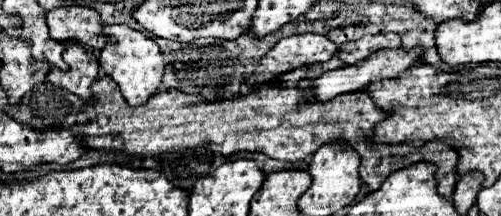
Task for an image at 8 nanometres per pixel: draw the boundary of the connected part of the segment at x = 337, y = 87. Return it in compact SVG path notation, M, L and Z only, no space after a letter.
M415 47L411 51L405 51L405 49L381 49L373 55L369 55L367 59L355 63L355 65L345 65L341 69L335 69L335 71L327 71L323 73L321 77L315 79L313 83L313 89L315 89L315 99L317 101L329 101L333 99L335 95L339 93L351 93L351 91L359 91L363 87L367 87L371 83L371 79L375 77L397 77L405 71L409 71L415 63L419 63L421 59L421 53L423 53L423 47Z

